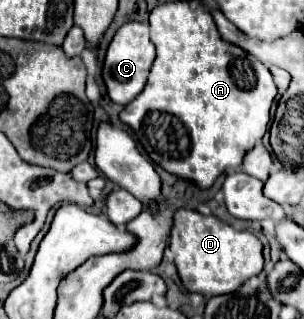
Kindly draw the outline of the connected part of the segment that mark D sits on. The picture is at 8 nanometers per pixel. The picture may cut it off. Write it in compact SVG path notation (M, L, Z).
M191 209L175 211L169 247L175 253L175 265L183 287L205 297L233 293L239 285L243 285L249 277L261 273L263 269L263 247L251 231L237 231L215 215L205 217Z

